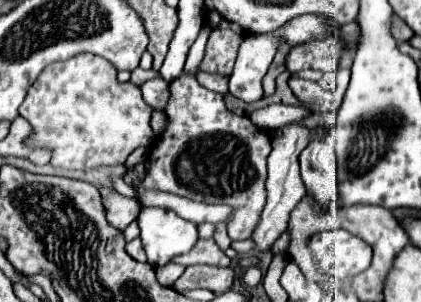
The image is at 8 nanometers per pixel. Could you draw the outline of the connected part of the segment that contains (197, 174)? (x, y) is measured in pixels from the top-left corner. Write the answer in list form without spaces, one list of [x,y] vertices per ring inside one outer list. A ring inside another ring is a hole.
[[[186,74],[170,84],[170,100],[164,112],[168,116],[168,126],[150,146],[150,168],[144,186],[174,192],[196,202],[228,204],[232,208],[228,236],[232,240],[246,240],[257,226],[266,202],[266,158],[270,154],[268,132],[254,126],[246,114],[234,114],[228,110],[222,94],[198,86],[196,78]]]

